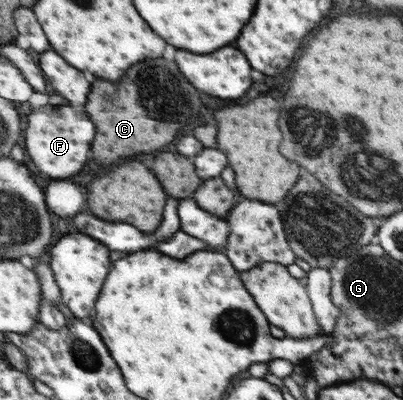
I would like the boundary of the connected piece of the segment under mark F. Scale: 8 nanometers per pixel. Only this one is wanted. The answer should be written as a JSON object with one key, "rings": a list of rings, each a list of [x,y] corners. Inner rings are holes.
{"rings":[[[43,106],[29,116],[25,146],[27,154],[33,158],[41,172],[49,174],[51,178],[69,178],[81,172],[83,164],[87,162],[95,134],[95,124],[85,112],[77,112],[71,106]]]}

